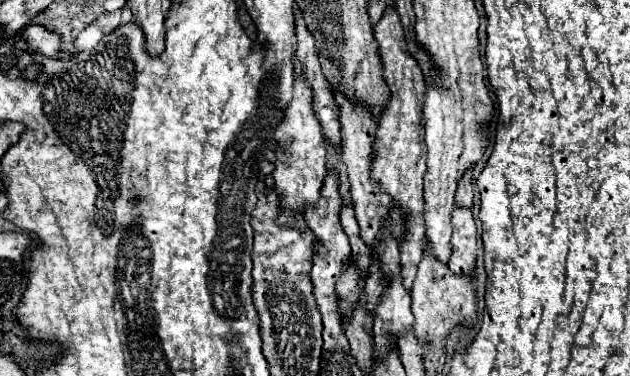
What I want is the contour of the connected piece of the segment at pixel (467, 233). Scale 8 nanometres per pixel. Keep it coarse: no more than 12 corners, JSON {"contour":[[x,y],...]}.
{"contour":[[471,208],[451,214],[449,268],[473,274],[477,228]]}

